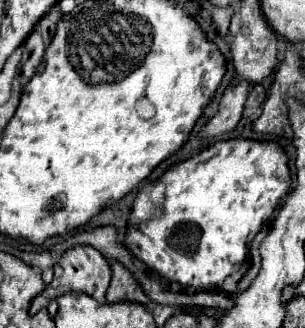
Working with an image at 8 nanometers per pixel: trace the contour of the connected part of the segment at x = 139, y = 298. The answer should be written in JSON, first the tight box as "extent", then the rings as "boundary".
{"extent":[106,262,150,306],"boundary":[[[112,262],[112,282],[106,292],[106,300],[108,304],[116,304],[116,302],[136,302],[142,306],[150,304],[140,284],[120,262]]]}

